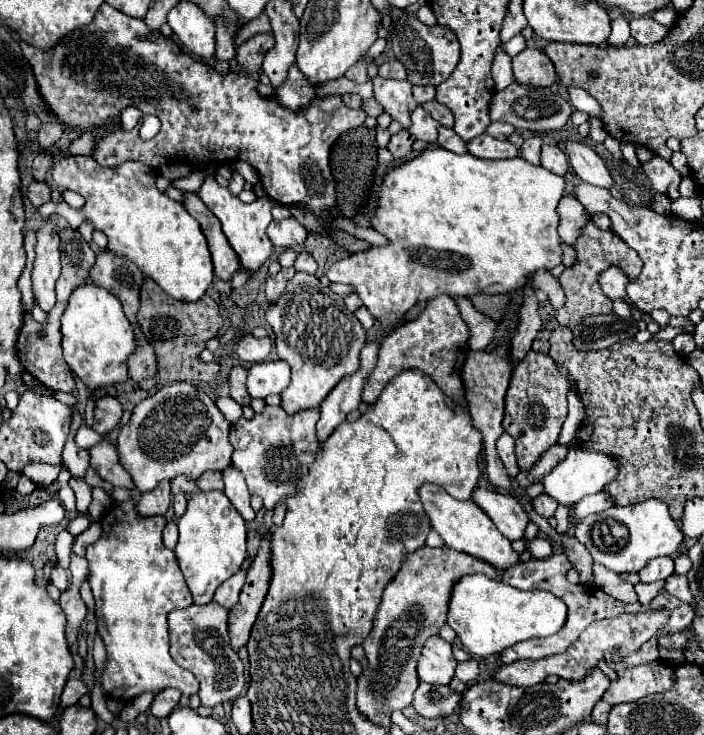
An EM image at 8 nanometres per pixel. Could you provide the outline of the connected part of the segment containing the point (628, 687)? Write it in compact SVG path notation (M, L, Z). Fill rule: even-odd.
M656 660L650 664L630 666L618 672L618 680L610 682L604 698L614 706L622 702L634 702L642 696L650 696L668 690L674 682L674 666L666 660Z

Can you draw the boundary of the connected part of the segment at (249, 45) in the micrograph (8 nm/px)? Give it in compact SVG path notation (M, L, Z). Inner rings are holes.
M256 34L252 36L250 40L246 40L242 46L238 46L236 50L236 62L238 66L248 72L248 74L254 74L260 66L262 66L262 60L264 60L264 54L274 46L272 44L274 38L272 34Z

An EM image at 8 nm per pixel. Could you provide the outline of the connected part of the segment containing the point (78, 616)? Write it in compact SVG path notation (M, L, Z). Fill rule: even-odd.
M68 588L62 592L60 596L60 606L66 614L66 640L68 640L68 646L76 642L76 636L78 636L78 630L80 630L80 624L86 616L86 606L80 598L80 592L78 588Z

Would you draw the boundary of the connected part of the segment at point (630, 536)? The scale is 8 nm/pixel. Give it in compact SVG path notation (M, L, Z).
M656 498L632 506L612 506L600 514L590 514L574 528L574 536L588 548L594 562L604 564L616 574L640 572L646 562L656 556L674 556L684 540L680 528L668 514L668 504Z

